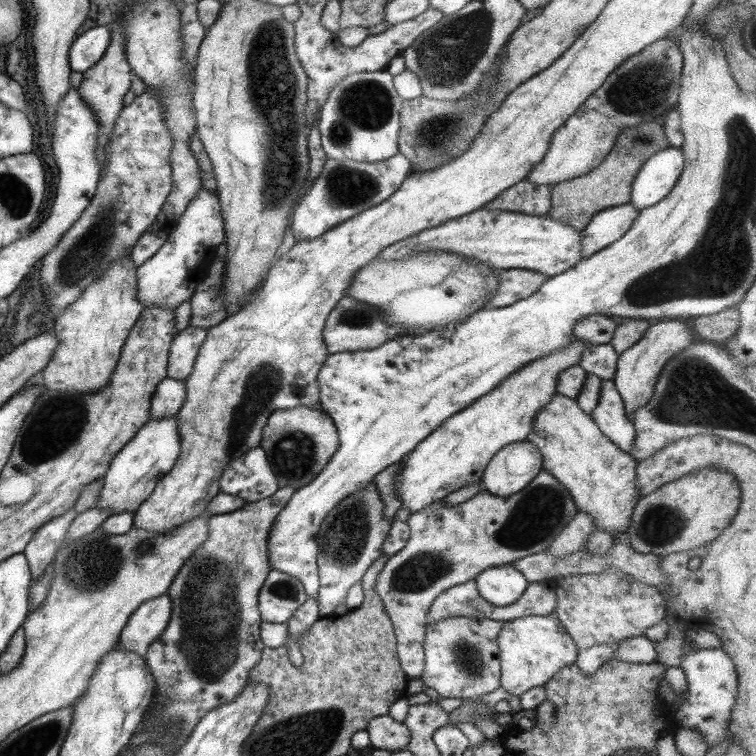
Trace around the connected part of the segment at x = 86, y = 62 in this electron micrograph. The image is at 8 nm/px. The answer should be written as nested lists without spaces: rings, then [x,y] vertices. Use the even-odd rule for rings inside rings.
[[[105,25],[88,28],[75,36],[68,50],[69,69],[78,73],[89,70],[105,55],[109,43],[110,30]]]

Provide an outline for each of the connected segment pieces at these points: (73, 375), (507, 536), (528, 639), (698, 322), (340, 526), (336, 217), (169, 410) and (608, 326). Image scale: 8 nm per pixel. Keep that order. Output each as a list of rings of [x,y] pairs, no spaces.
[[[129,254],[114,260],[110,268],[84,288],[77,300],[63,308],[51,329],[41,329],[43,334],[53,335],[58,342],[51,360],[37,375],[45,389],[90,394],[109,382],[129,330],[143,310],[136,299],[136,268]]]
[[[542,470],[527,486],[505,498],[483,490],[459,504],[444,504],[444,500],[441,499],[432,502],[419,512],[410,513],[405,520],[405,524],[409,527],[409,539],[401,551],[393,554],[383,564],[372,586],[391,621],[396,638],[397,658],[406,677],[414,679],[420,677],[423,672],[422,642],[426,624],[431,621],[428,612],[433,600],[441,592],[456,584],[474,580],[477,574],[487,568],[510,565],[523,556],[545,551],[576,512],[576,506],[567,490],[547,471]]]
[[[554,615],[523,616],[502,623],[496,643],[500,661],[500,686],[511,696],[521,696],[529,688],[537,688],[559,669],[573,665],[578,651]]]
[[[734,308],[723,309],[714,315],[700,316],[691,320],[692,332],[709,341],[731,338],[739,328],[738,311]]]
[[[370,482],[362,490],[346,496],[321,521],[319,533],[315,536],[318,548],[316,564],[319,587],[316,602],[320,618],[329,617],[335,607],[345,602],[350,586],[355,584],[367,568],[381,556],[381,546],[392,521],[382,516],[382,508],[380,496],[374,484]]]
[[[399,153],[375,163],[326,158],[318,177],[307,191],[302,192],[301,200],[293,207],[290,228],[294,240],[313,240],[366,208],[387,200],[400,188],[410,169],[409,161]]]
[[[165,377],[157,383],[150,400],[150,418],[175,417],[185,402],[185,385],[182,380]]]
[[[589,315],[573,325],[573,334],[589,345],[607,344],[613,336],[617,322],[606,315]]]

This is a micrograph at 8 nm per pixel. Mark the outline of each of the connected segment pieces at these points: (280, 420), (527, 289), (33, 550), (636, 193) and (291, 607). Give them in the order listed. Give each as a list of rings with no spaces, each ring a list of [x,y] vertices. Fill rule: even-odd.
[[[309,407],[279,409],[263,425],[260,447],[265,451],[278,486],[294,489],[305,486],[328,463],[337,450],[338,436],[332,420],[321,410]]]
[[[530,270],[499,271],[497,292],[488,300],[488,308],[506,307],[517,300],[531,296],[545,282],[545,279],[545,275]]]
[[[70,508],[65,514],[53,517],[53,520],[41,525],[21,554],[27,560],[31,580],[39,580],[49,570],[57,550],[60,548],[65,534],[76,512]]]
[[[670,146],[650,156],[631,184],[630,202],[638,211],[657,204],[673,189],[684,167],[680,148]]]
[[[271,569],[258,593],[260,619],[273,624],[284,624],[306,599],[299,580]]]

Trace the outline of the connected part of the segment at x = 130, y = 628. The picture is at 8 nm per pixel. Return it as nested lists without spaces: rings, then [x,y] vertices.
[[[167,592],[143,602],[129,615],[118,634],[115,647],[134,652],[144,660],[149,645],[165,630],[170,614],[171,601],[167,597]]]

